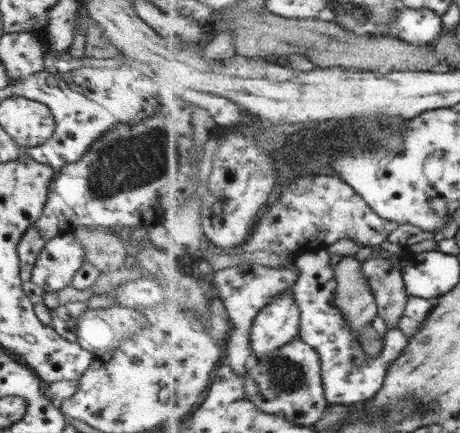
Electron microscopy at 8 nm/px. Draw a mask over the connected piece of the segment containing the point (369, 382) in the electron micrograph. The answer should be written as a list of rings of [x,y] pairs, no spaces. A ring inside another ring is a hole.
[[[326,248],[319,251],[306,251],[294,263],[300,271],[299,280],[292,287],[302,311],[300,338],[322,356],[322,378],[329,403],[331,405],[363,403],[375,398],[381,391],[389,367],[409,346],[409,338],[398,327],[390,329],[385,336],[381,355],[379,357],[368,355],[358,343],[358,337],[346,320],[345,312],[337,305],[336,267],[329,266],[329,261],[331,261],[331,253]]]

